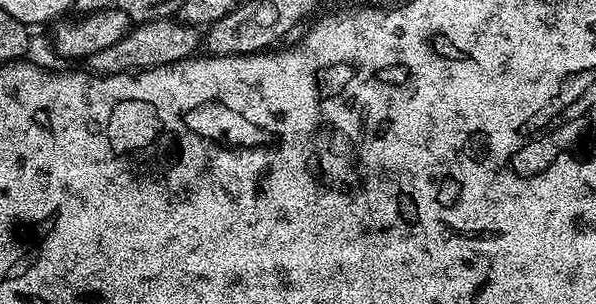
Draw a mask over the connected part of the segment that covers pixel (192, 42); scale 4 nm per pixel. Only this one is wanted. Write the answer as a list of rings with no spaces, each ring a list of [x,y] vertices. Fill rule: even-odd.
[[[175,17],[154,19],[132,26],[128,34],[121,37],[115,45],[93,53],[86,58],[85,63],[96,75],[121,75],[134,72],[136,69],[160,67],[162,63],[175,63],[178,59],[194,56],[195,46],[198,48],[200,43],[200,28],[188,26]]]

